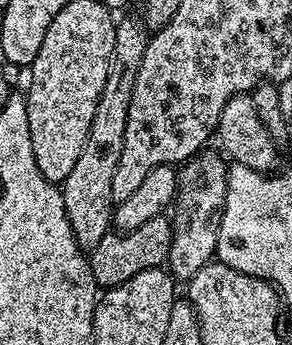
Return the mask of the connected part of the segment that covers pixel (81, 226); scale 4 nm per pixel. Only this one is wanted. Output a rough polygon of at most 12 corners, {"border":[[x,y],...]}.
{"border":[[116,21],[87,142],[60,185],[79,246],[111,232],[111,178],[149,44]]}

